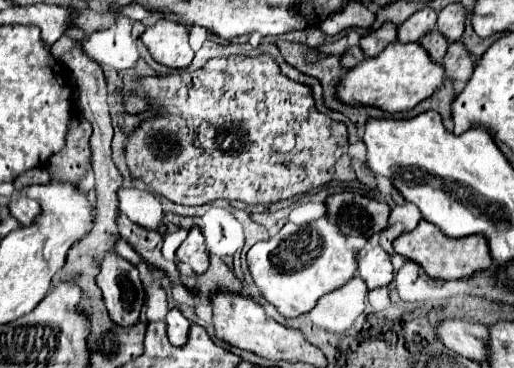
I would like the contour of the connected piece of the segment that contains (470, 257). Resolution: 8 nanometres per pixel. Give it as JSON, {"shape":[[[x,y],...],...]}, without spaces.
{"shape":[[[420,221],[414,231],[402,233],[398,239],[392,243],[394,251],[414,263],[418,263],[424,273],[434,279],[434,281],[454,281],[454,279],[466,279],[472,277],[474,273],[490,269],[490,251],[486,247],[486,239],[482,235],[472,235],[472,237],[462,237],[462,239],[446,239],[438,227],[434,227],[428,221]]]}

